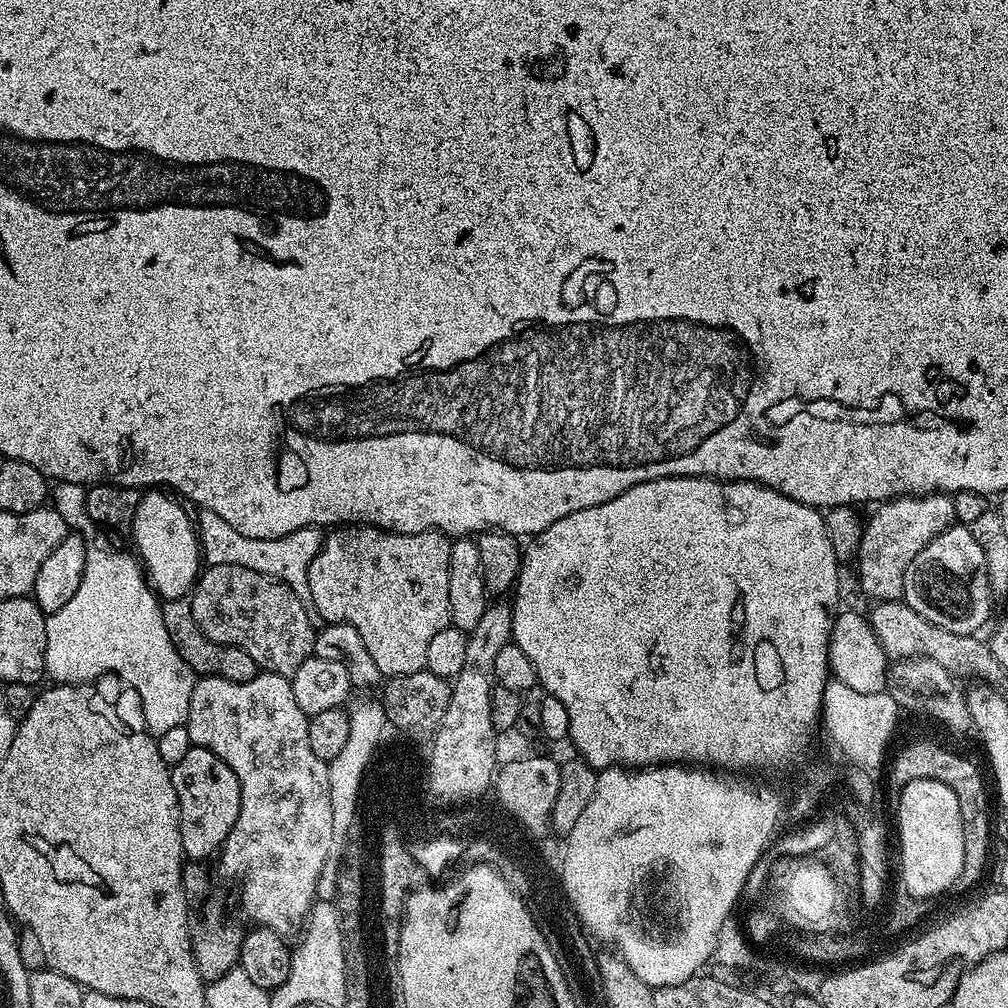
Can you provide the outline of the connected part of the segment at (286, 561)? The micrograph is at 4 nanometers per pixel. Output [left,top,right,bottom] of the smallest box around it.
[194,508,326,605]

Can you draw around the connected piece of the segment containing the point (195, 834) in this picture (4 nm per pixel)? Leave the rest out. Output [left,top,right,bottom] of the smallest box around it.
[171,746,242,862]

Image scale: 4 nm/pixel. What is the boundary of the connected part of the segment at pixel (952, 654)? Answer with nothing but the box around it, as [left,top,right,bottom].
[867,600,1006,685]

